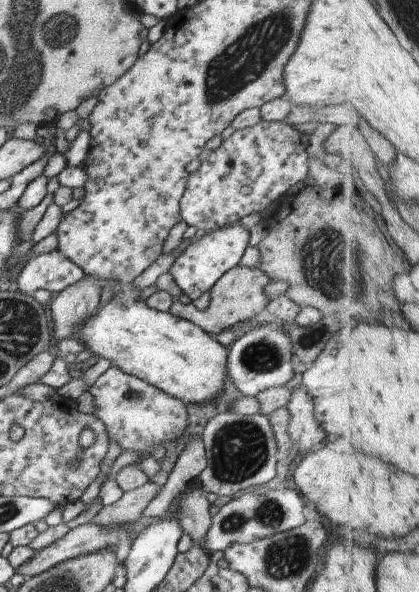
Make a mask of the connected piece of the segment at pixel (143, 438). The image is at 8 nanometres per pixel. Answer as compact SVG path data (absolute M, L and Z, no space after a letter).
M112 365L102 373L94 381L89 392L95 405L95 412L92 415L105 424L110 443L119 443L122 453L140 453L137 465L143 459L151 457L153 447L164 446L165 443L185 435L189 423L187 404L149 385L145 380L123 371L119 366Z

